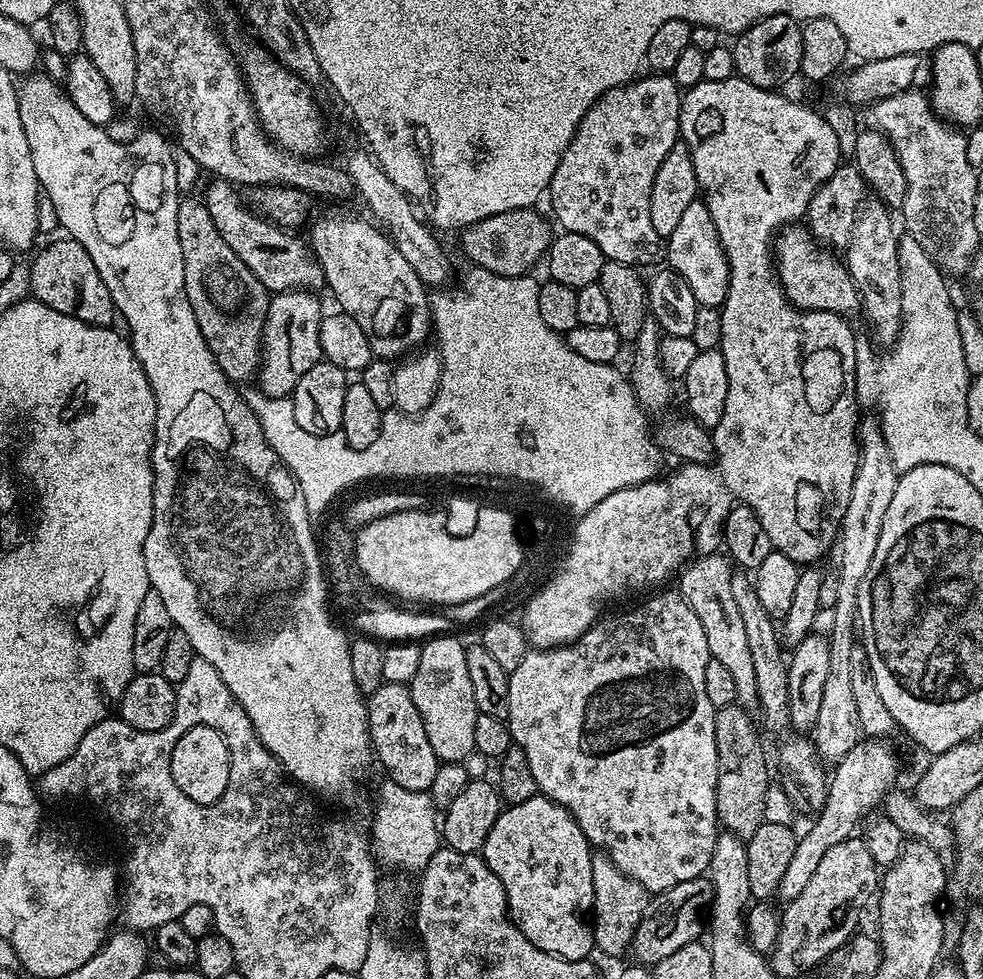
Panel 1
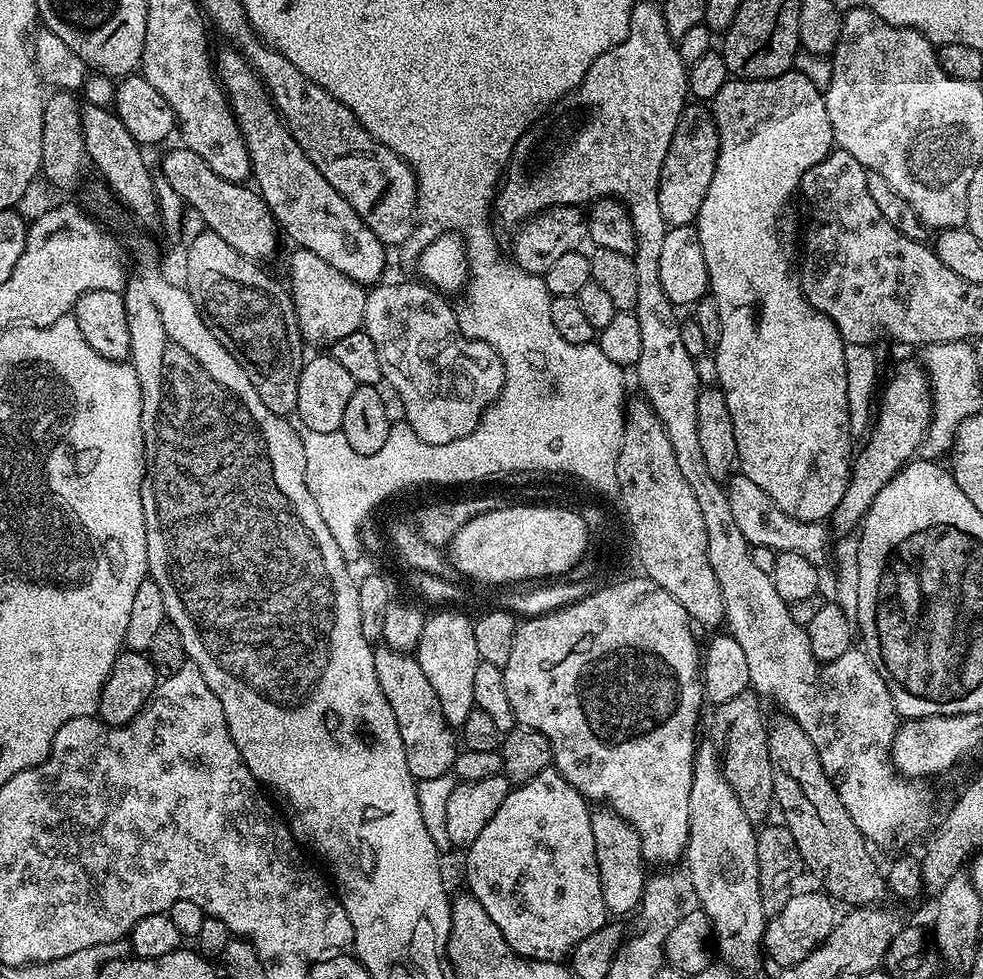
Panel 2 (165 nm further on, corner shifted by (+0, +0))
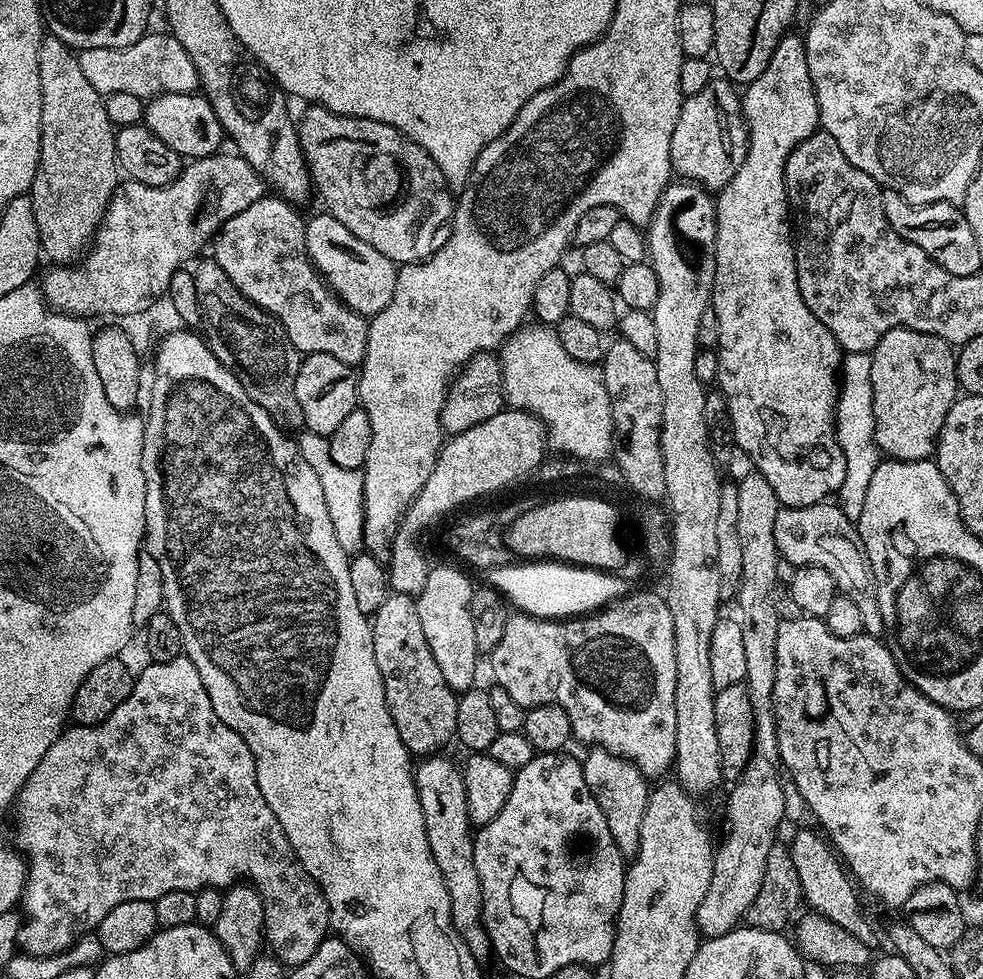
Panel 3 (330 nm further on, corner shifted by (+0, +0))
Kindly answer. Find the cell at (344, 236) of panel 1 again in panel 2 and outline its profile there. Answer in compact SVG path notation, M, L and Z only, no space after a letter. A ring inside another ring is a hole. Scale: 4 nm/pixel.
M231 46L225 49L225 52L215 53L214 71L222 81L224 95L232 105L236 124L250 154L251 179L256 180L255 187L272 211L279 231L283 235L285 232L296 248L305 248L310 254L318 254L318 258L326 258L334 270L342 270L342 274L356 284L375 285L384 272L385 244L362 222L362 218L358 218L354 206L350 206L350 202L322 178L318 166L306 158L302 146L298 146L284 125L264 90L264 83L248 61L237 49Z

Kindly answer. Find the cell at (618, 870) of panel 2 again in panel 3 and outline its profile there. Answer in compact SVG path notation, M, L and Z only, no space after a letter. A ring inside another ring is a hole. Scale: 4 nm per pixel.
M593 747L588 757L583 757L586 786L590 786L590 794L594 794L594 802L602 806L602 814L606 814L606 822L610 825L610 834L614 834L614 842L618 842L618 850L626 858L636 855L640 848L642 834L642 814L646 814L648 805L649 781L640 773L636 764L608 752L605 748Z

